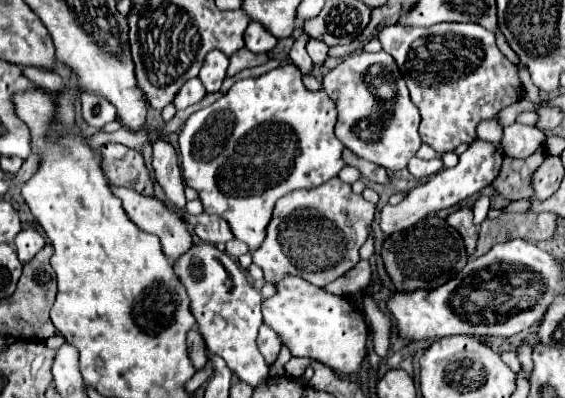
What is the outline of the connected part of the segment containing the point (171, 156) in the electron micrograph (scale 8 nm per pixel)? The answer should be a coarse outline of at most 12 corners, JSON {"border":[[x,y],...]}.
{"border":[[153,144],[153,170],[175,208],[187,200],[175,148]]}

